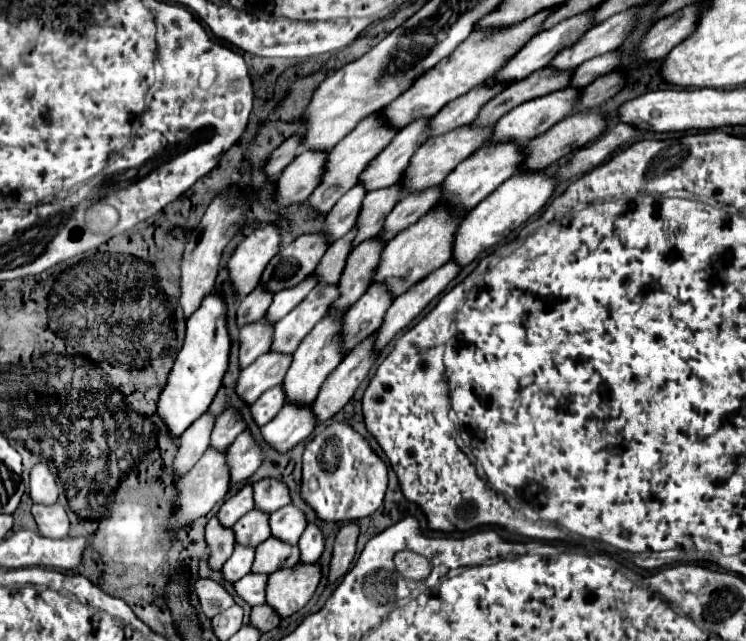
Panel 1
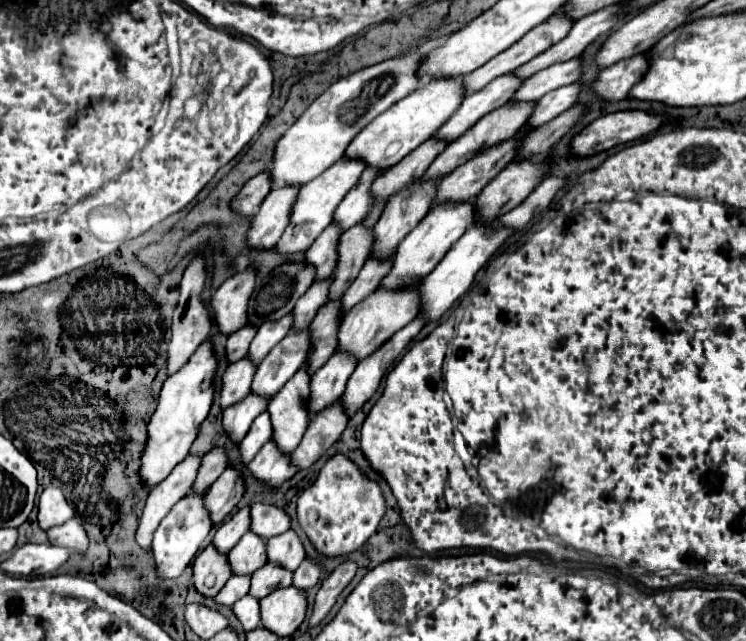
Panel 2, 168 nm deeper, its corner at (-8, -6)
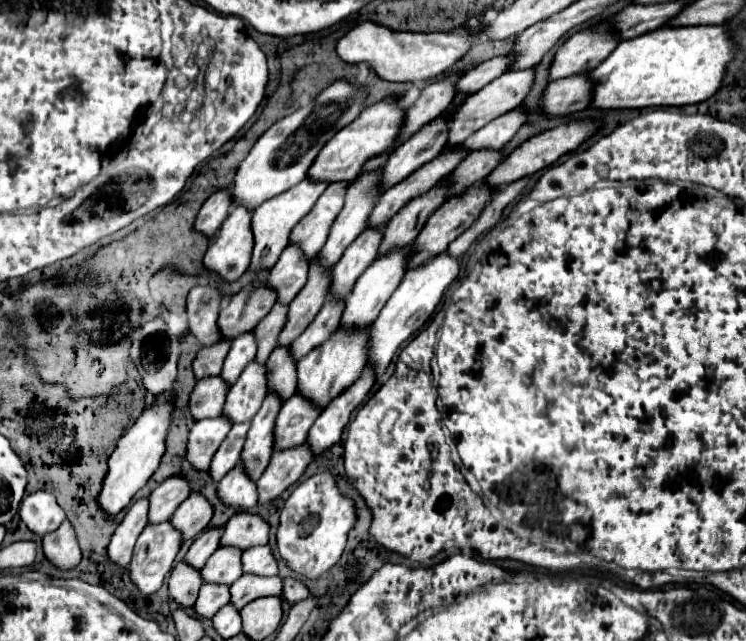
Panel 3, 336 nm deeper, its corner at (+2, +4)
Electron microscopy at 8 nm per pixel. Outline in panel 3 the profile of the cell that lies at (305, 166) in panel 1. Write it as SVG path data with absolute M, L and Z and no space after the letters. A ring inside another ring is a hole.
M235 205L205 253L205 267L217 271L227 281L239 279L251 265L251 217L253 211L245 209L243 205Z

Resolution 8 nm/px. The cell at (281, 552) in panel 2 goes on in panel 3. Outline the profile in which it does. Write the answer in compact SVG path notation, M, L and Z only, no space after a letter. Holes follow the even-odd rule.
M255 545L243 551L243 573L255 573L255 575L277 575L279 565L273 555L271 545Z

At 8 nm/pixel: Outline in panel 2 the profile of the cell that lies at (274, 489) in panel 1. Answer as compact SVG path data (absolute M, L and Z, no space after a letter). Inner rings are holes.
M255 503L251 505L251 527L249 529L267 541L289 529L289 515L279 507Z

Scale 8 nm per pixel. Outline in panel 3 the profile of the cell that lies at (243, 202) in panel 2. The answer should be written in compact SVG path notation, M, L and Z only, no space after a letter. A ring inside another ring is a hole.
M219 189L215 191L201 207L195 227L205 233L207 237L213 237L215 231L221 227L221 223L227 219L229 209L233 207L233 195L229 189Z

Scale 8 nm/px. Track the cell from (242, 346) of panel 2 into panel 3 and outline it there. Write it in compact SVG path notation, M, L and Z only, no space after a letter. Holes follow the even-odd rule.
M221 337L217 343L209 345L209 347L201 347L195 361L193 361L193 371L197 379L209 377L209 375L219 375L221 373L221 365L225 361L225 355L231 349L231 341Z

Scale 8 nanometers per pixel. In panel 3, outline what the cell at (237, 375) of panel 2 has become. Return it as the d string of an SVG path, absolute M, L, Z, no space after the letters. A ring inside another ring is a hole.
M211 375L197 381L189 399L193 419L199 421L199 419L221 415L229 387L231 385L221 375Z

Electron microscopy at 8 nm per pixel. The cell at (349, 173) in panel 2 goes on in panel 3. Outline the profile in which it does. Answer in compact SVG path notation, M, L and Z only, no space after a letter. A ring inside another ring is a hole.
M305 177L301 183L297 183L293 189L287 189L285 193L279 193L277 197L271 197L269 201L261 203L255 213L253 213L253 237L255 237L255 249L253 249L253 261L251 261L251 269L269 269L277 263L281 251L289 245L289 237L293 227L313 209L315 201L319 199L319 195L327 189L327 183L321 181L311 181L309 177Z

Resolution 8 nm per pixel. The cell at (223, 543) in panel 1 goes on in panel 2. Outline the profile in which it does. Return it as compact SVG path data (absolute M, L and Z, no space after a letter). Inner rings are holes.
M209 545L193 563L193 585L203 597L215 597L221 587L231 577L231 567L227 567L227 555L219 555L213 545Z

